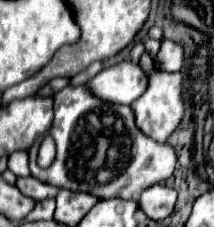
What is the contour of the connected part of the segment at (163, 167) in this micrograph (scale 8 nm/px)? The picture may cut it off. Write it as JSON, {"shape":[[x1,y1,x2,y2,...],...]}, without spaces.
{"shape":[[83,85,65,87,55,93,55,119,47,133,55,139,57,159,49,169,41,169,35,161,39,149,39,141,35,141,35,145,31,145,29,149,31,175,43,183,51,183,61,189,91,193,101,199,121,197,137,201,141,193,151,185,163,185,173,175,177,165,177,153,171,145,159,145,139,133,133,121,131,107,95,101,95,97,89,97]]}

